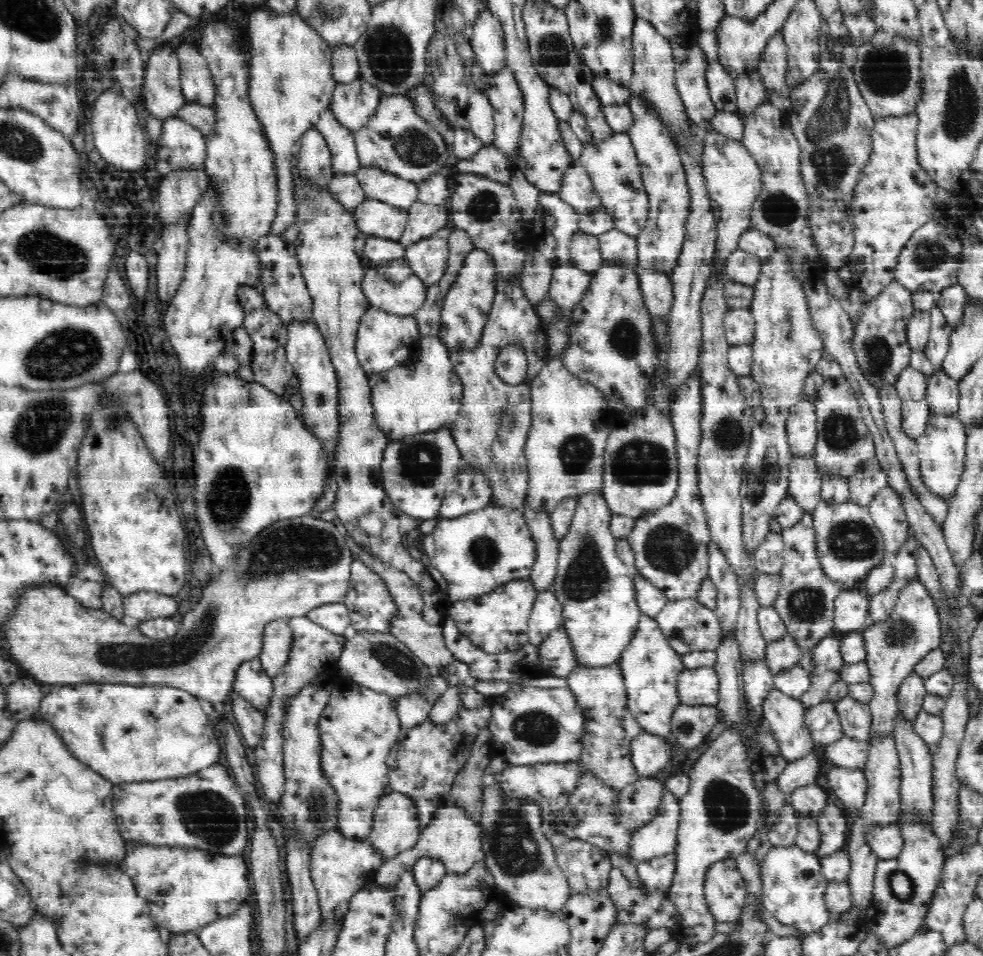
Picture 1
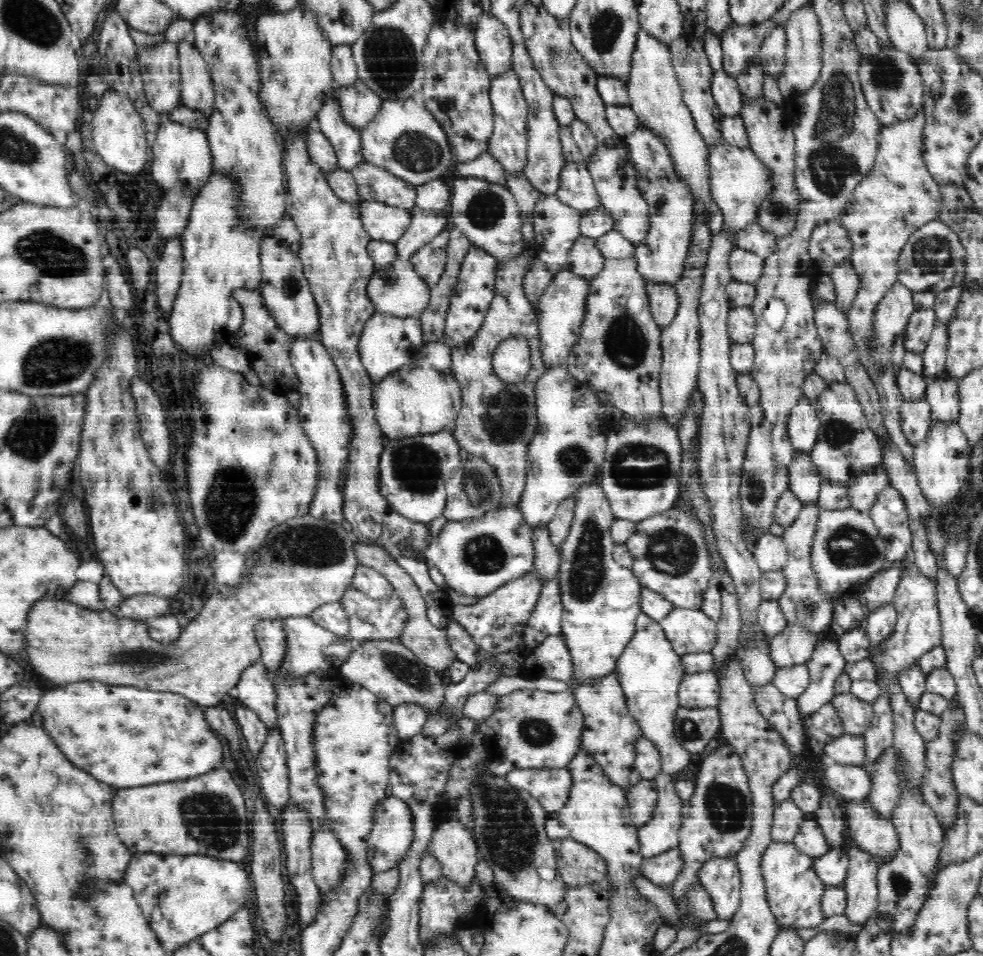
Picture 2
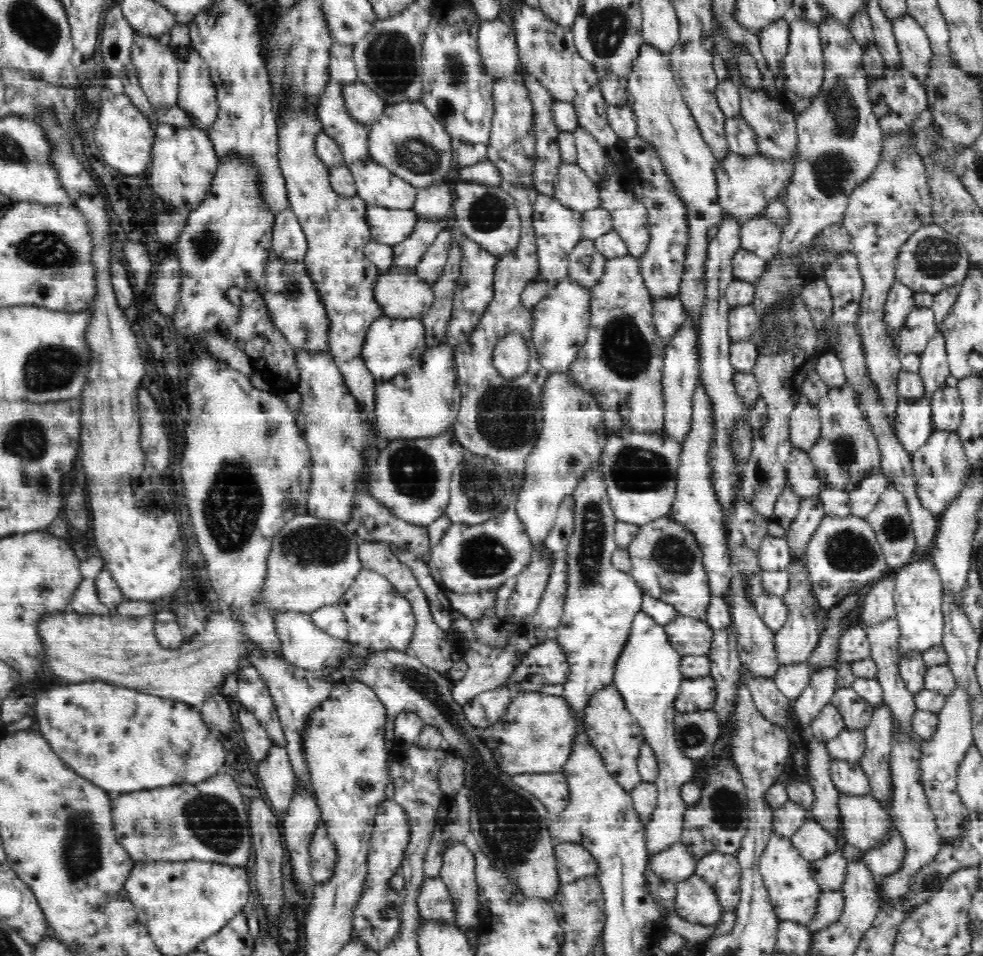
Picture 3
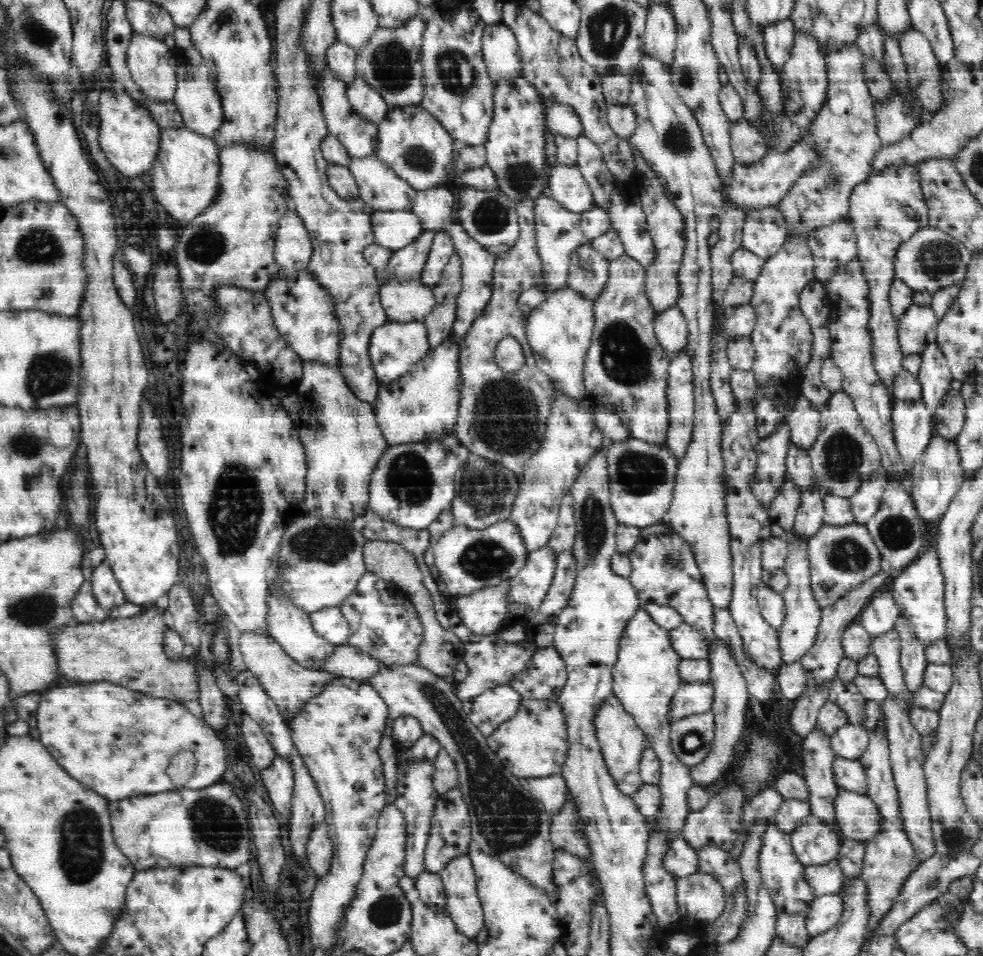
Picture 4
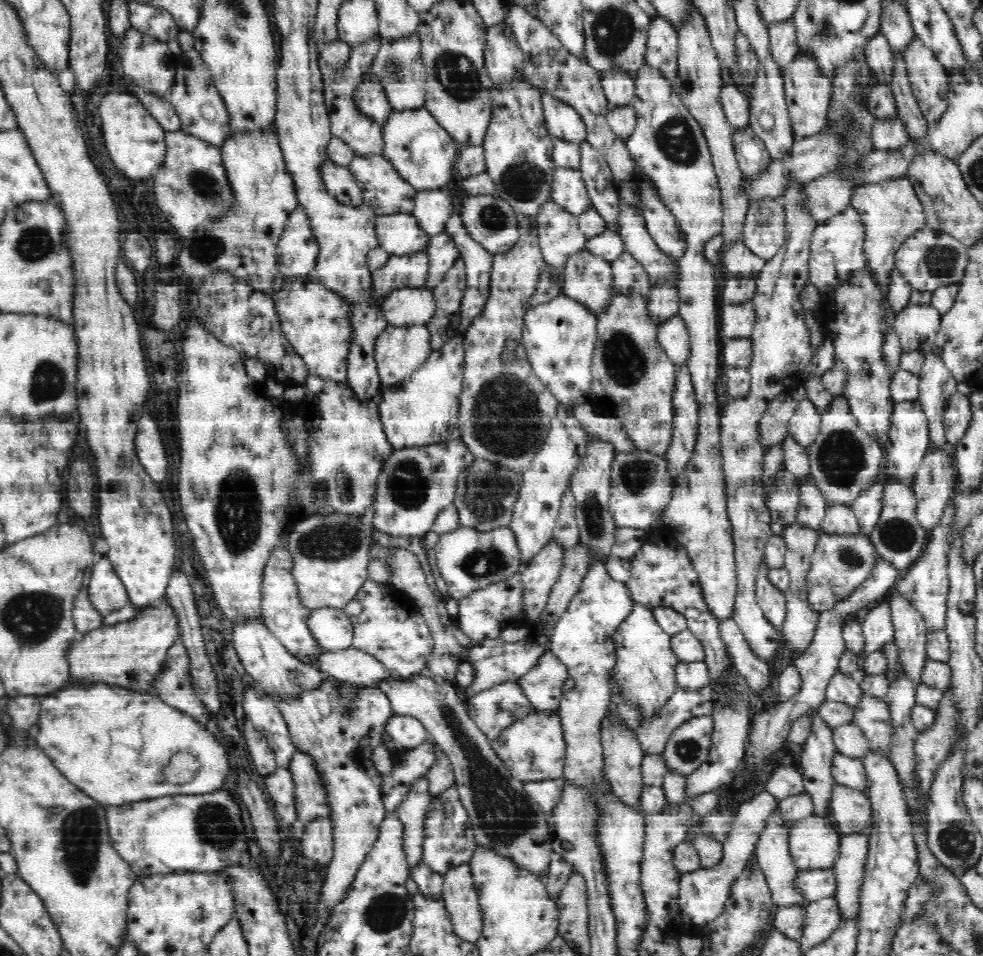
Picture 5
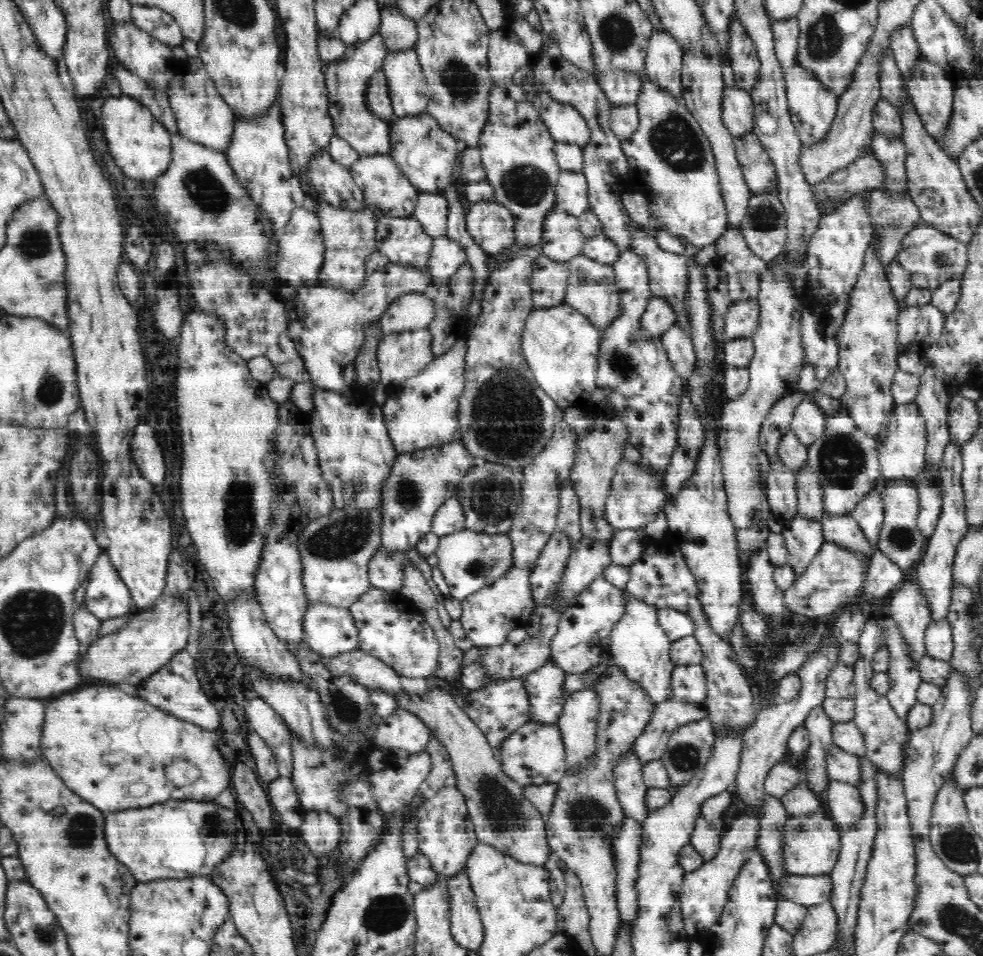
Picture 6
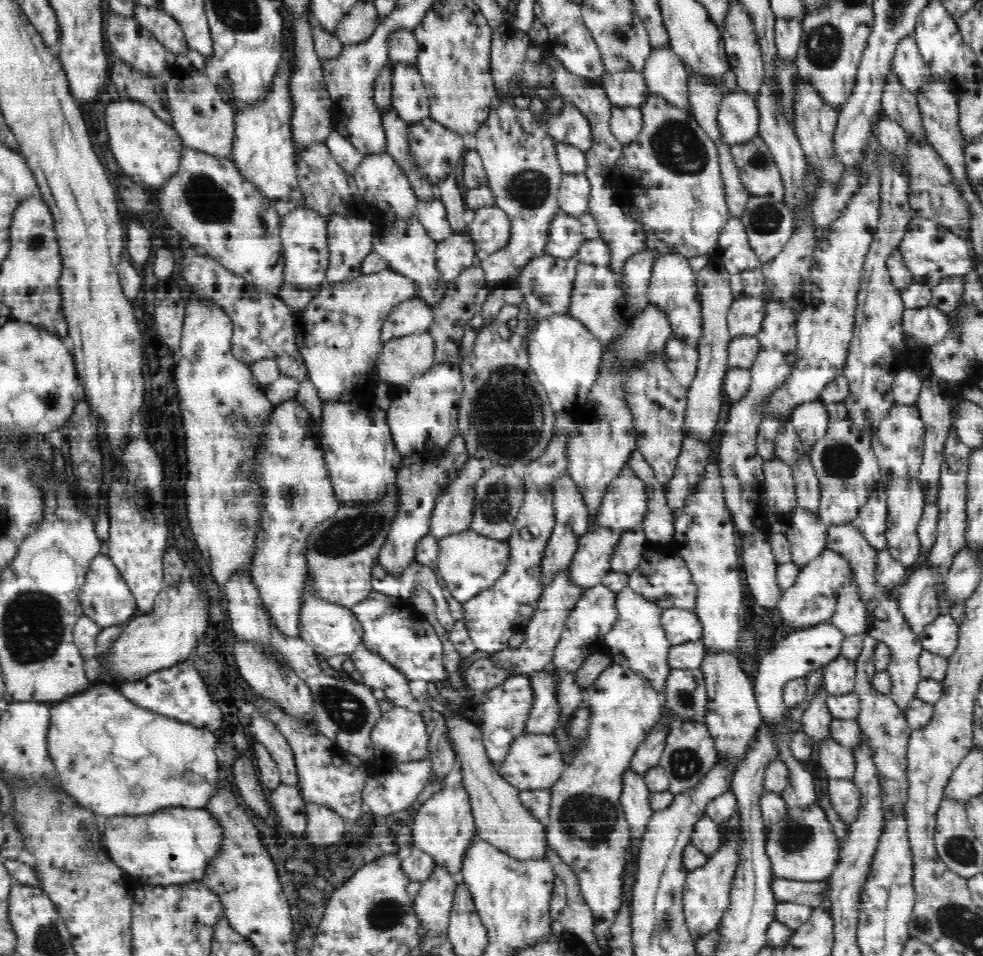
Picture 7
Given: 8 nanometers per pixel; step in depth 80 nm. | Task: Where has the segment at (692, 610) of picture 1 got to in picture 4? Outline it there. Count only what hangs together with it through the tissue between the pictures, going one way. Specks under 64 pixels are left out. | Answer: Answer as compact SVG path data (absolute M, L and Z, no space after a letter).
M682 622L670 629L671 645L682 659L706 659L709 656L708 639L700 631Z

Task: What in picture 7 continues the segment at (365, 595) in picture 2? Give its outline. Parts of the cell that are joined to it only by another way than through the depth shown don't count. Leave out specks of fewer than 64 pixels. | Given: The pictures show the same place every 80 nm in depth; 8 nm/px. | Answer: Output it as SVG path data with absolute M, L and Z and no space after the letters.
M373 590L368 594L368 598L364 598L350 609L361 624L363 645L370 652L393 664L410 681L424 680L429 683L454 680L444 668L443 644L438 633L423 614L414 609L409 599Z

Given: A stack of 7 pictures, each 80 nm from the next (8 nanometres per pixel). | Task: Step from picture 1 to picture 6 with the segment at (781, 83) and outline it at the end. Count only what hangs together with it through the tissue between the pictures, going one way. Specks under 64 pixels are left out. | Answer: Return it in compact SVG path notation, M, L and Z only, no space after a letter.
M795 17L773 21L772 32L775 38L775 53L781 68L793 67L797 63L797 40L799 24Z

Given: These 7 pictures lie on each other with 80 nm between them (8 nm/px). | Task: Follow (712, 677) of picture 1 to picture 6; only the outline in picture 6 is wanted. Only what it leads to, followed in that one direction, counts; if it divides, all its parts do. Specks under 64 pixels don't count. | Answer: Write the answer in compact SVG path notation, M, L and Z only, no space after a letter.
M670 698L656 705L655 714L644 732L635 740L632 752L637 755L642 766L664 755L667 742L672 733L681 725L709 718L706 702L693 704L686 700Z

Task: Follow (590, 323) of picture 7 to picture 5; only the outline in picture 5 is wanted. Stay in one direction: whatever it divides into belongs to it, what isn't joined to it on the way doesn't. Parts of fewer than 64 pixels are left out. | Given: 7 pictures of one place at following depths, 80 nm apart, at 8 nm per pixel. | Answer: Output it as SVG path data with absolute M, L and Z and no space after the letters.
M588 250L575 252L565 269L563 293L600 316L606 312L612 296L611 263Z

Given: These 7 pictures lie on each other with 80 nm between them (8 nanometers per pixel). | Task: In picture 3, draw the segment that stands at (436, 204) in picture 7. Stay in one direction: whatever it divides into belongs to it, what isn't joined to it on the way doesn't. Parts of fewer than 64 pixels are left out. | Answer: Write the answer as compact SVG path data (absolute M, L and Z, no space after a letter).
M434 183L430 187L417 189L413 210L426 222L444 222L448 221L453 202L452 190L448 185Z

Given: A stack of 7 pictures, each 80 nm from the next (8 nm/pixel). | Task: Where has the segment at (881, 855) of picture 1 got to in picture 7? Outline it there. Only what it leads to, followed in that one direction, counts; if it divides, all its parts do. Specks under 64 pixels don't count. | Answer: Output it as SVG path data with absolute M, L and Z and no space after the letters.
M827 778L826 793L830 796L832 807L838 809L840 818L850 825L858 817L861 807L861 792L853 780L846 778Z

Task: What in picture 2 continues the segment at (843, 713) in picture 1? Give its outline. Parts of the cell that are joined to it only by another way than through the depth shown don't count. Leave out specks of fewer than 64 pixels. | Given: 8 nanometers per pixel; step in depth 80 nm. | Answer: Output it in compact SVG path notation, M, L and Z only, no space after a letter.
M848 692L835 696L831 701L841 719L844 733L864 737L864 732L872 722L873 707Z

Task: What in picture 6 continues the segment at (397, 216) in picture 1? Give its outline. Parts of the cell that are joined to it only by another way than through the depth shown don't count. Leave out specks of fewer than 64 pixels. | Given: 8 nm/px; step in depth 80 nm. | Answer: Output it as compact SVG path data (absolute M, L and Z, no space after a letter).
M413 217L387 218L377 220L377 251L384 253L393 264L404 268L417 268L425 272L431 281L431 270L428 259L434 238L424 233L423 227Z

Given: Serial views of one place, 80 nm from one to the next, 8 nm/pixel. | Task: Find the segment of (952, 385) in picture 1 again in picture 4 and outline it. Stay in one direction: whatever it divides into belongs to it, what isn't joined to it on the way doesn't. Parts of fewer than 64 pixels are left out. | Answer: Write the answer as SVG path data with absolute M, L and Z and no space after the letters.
M951 389L935 412L933 430L938 432L938 436L954 441L964 426L965 418L963 396L959 390Z

